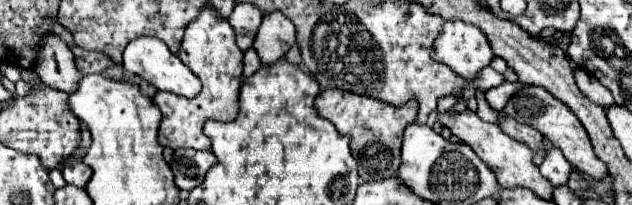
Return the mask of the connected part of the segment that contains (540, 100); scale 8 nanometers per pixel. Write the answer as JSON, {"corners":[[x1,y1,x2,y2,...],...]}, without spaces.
{"corners":[[529,85,525,91,521,91,521,95,517,93,517,95,505,105,505,113,511,115,513,119,521,121,521,123,531,125,531,127,537,129,541,135,545,135,555,147,559,147,559,149,563,151,565,159,573,165,573,169,583,171,585,175,589,175,589,177,593,177,593,179,609,177,609,169,607,169,607,165,595,155,585,127,579,123,579,119,573,115,573,111,567,109,559,99,555,99,547,89]]}

